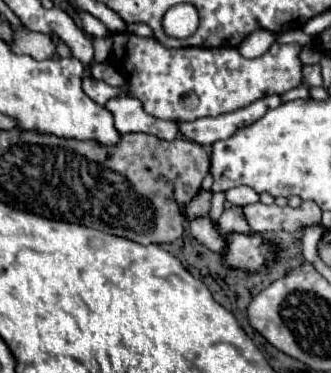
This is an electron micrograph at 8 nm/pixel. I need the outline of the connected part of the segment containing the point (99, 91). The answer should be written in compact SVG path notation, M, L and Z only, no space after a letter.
M84 78L84 80L82 80L82 90L84 90L96 104L104 104L104 102L108 102L110 98L116 98L116 96L126 94L128 86L124 86L124 88L112 88L112 86L108 86L108 84L100 82L100 80Z

